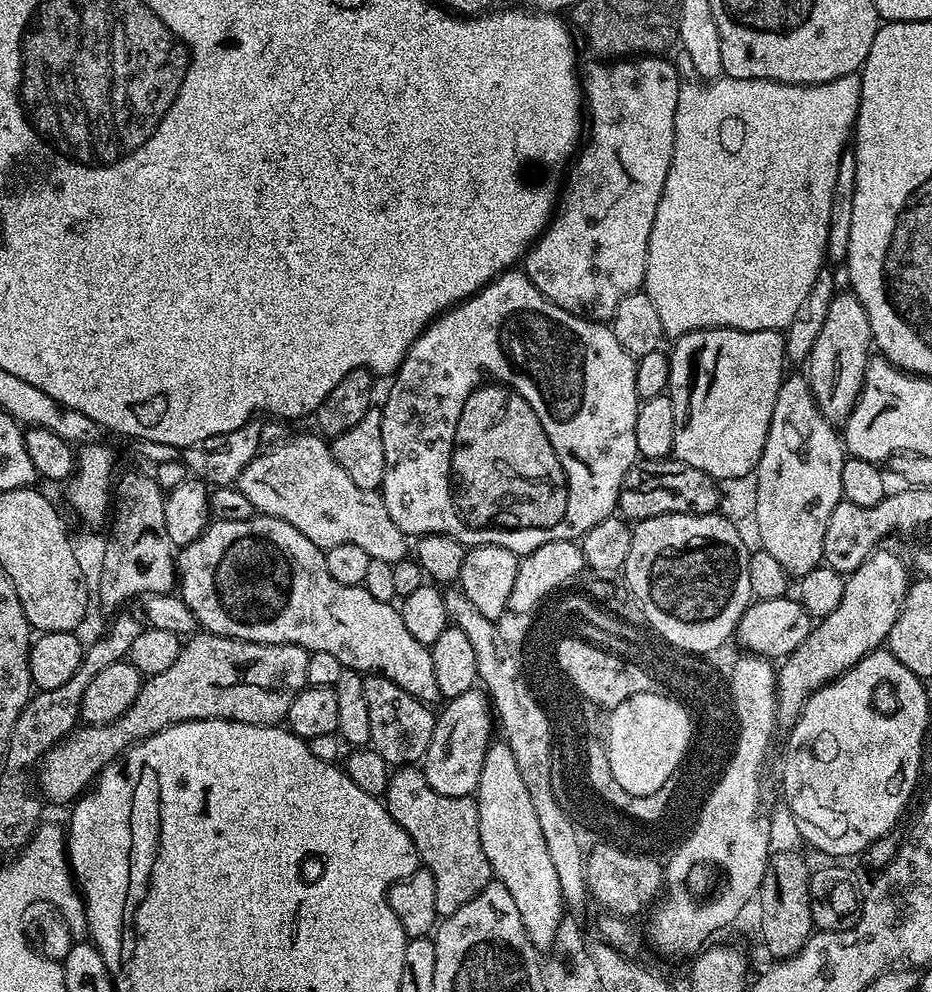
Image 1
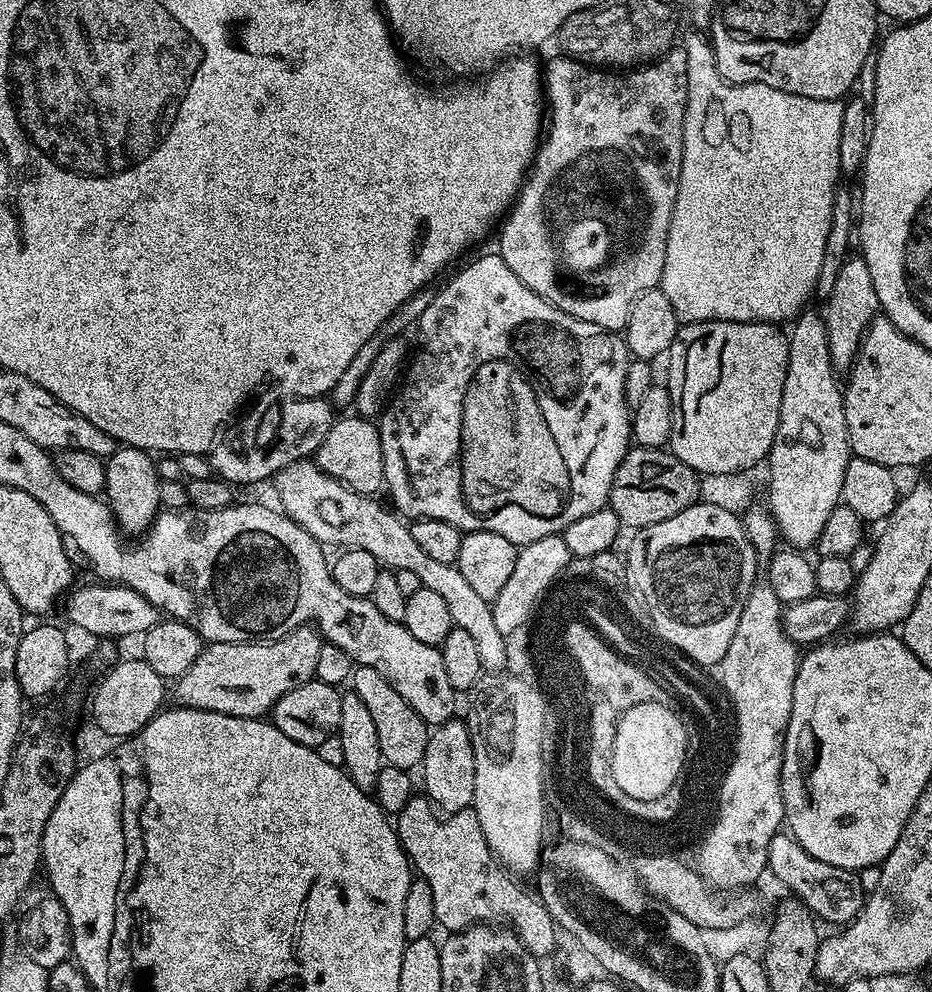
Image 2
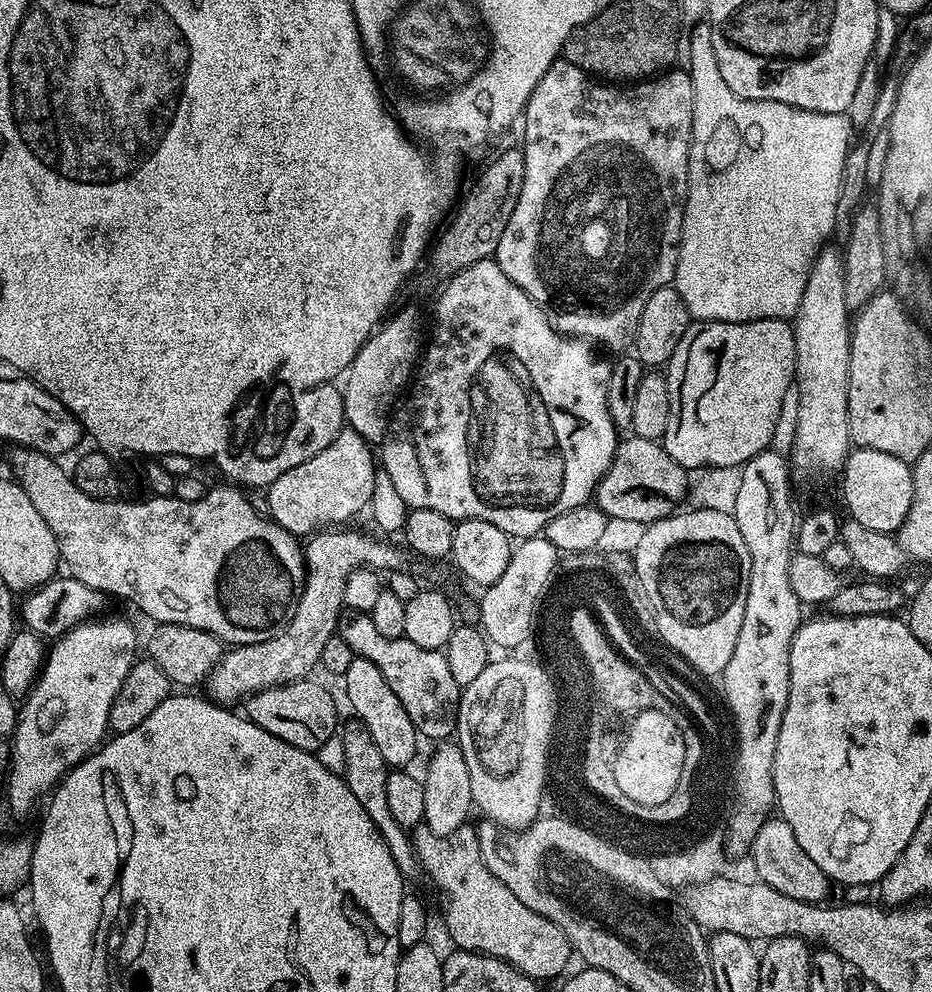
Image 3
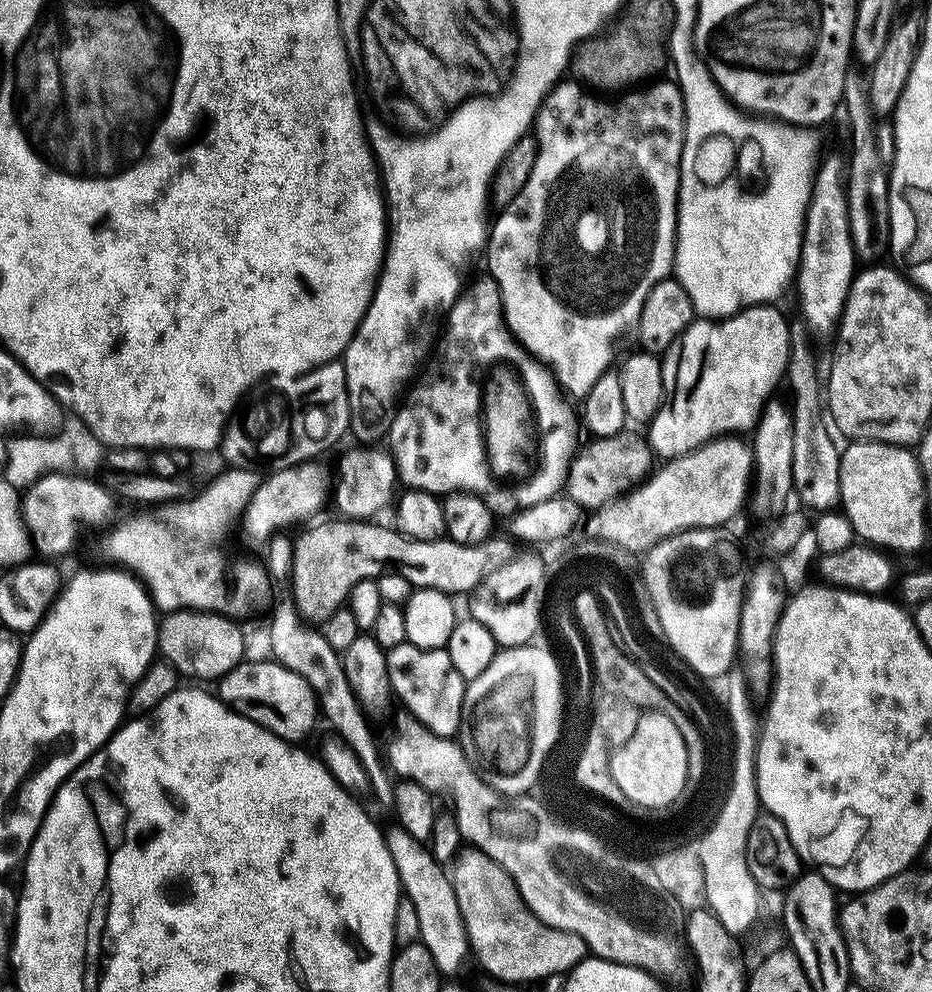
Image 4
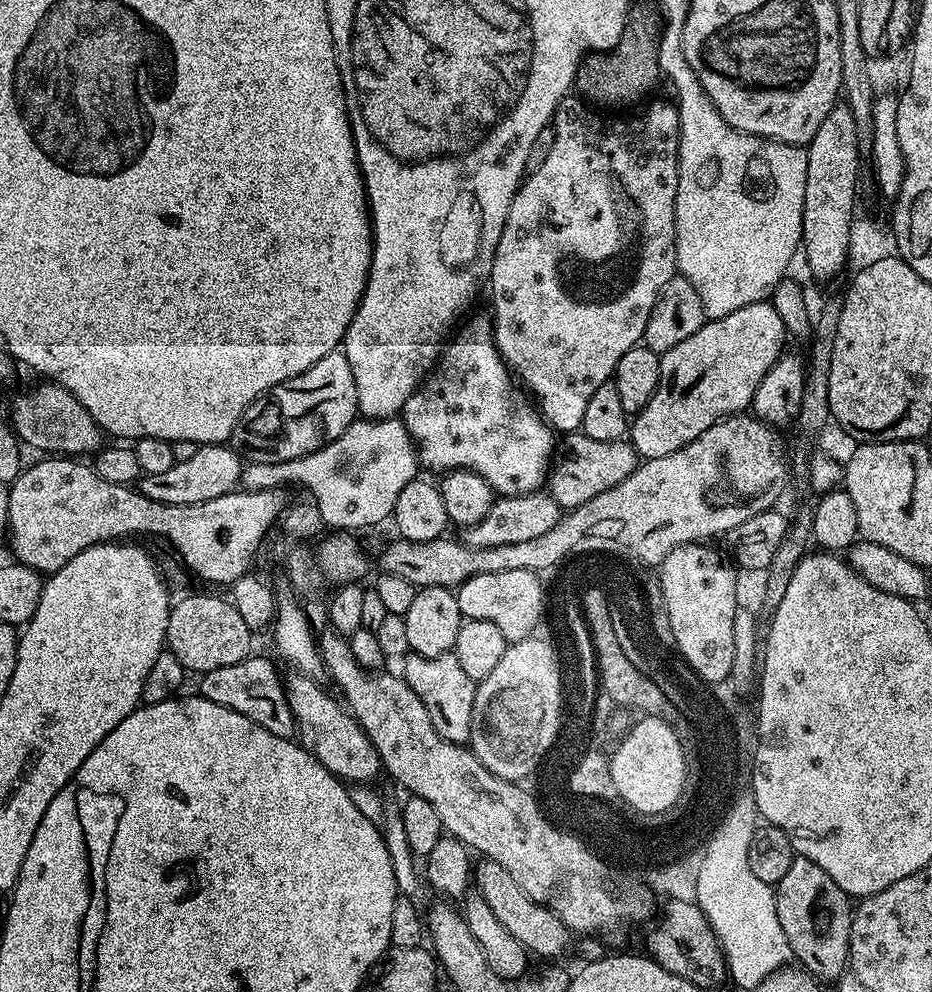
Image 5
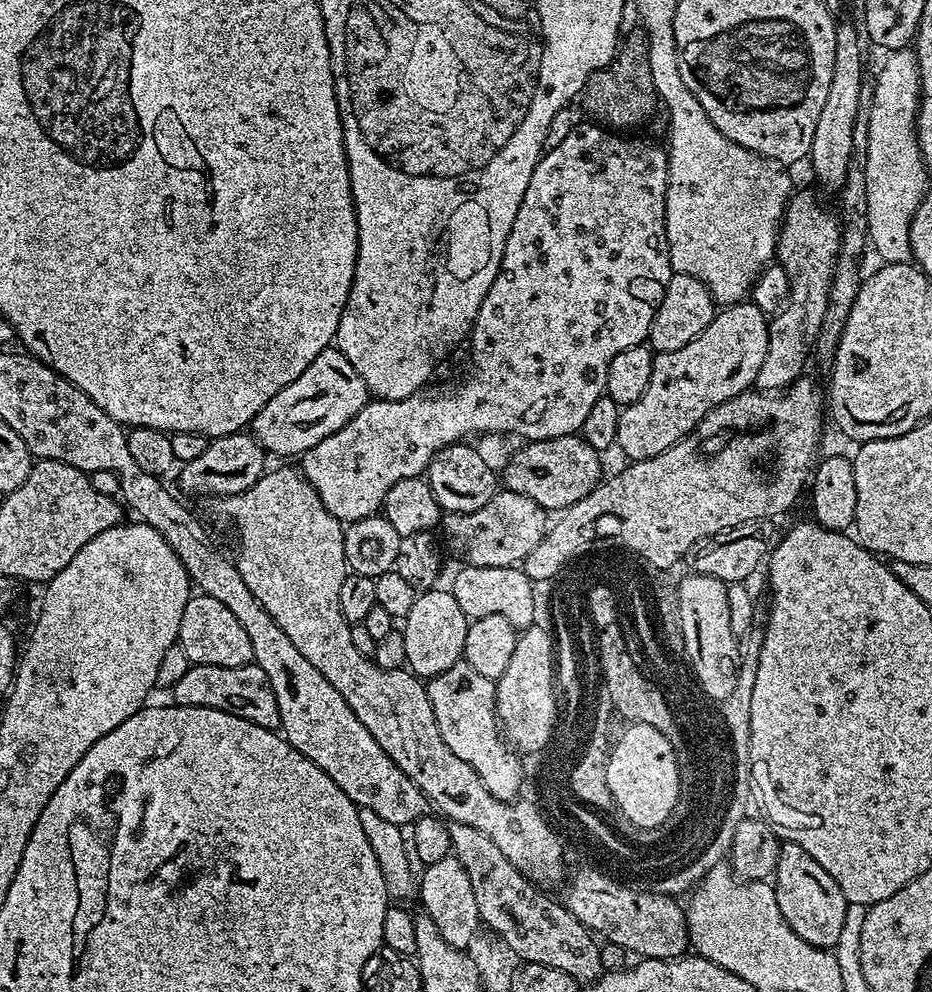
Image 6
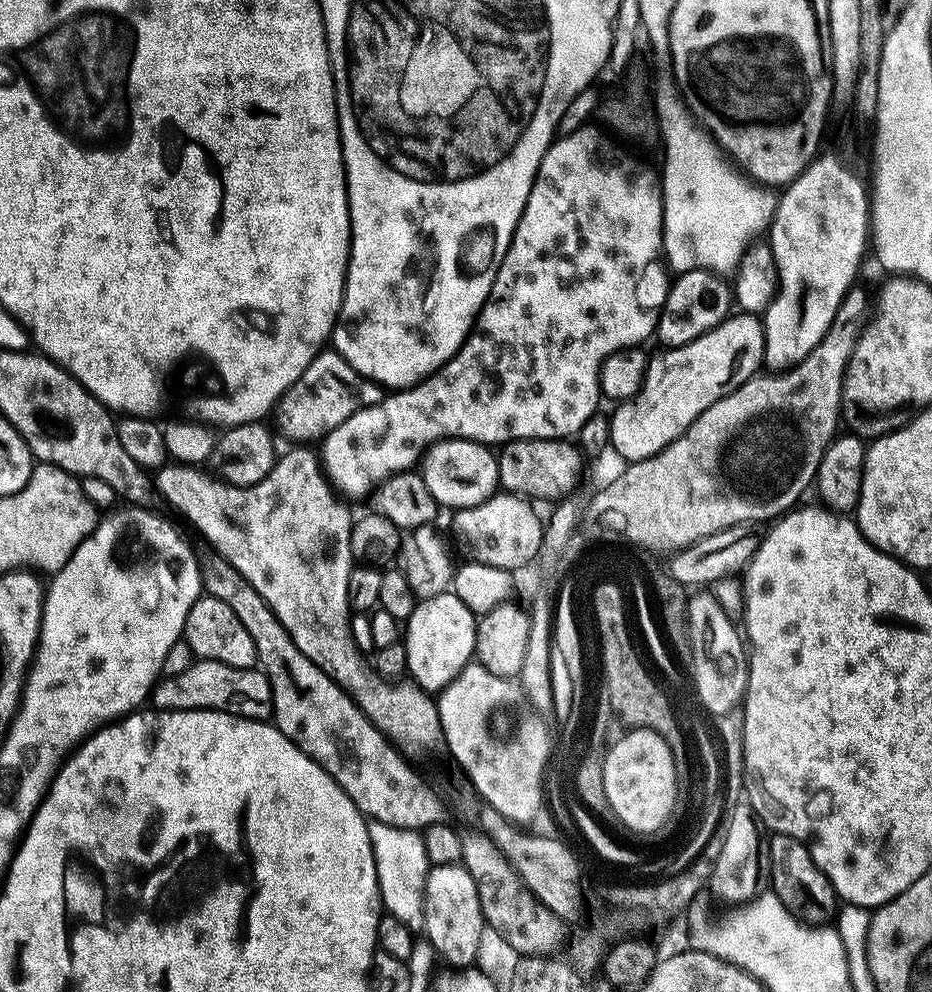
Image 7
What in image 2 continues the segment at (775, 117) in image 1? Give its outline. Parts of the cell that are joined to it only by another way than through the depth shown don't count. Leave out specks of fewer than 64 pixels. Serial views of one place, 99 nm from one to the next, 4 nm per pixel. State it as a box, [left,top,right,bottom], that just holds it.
[659,31,826,325]

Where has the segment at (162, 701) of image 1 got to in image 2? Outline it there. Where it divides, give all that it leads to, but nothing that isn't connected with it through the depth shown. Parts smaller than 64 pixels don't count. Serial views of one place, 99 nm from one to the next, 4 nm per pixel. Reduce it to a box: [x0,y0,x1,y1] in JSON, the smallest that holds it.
[175,626,322,720]

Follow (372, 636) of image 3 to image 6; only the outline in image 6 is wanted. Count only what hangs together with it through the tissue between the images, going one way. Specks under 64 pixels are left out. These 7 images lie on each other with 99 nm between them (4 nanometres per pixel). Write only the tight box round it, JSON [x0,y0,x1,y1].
[427,663,504,796]

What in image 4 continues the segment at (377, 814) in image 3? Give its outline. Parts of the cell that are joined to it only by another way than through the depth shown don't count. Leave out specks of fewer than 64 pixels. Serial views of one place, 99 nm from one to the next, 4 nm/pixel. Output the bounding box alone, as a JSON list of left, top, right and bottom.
[384,826,470,974]

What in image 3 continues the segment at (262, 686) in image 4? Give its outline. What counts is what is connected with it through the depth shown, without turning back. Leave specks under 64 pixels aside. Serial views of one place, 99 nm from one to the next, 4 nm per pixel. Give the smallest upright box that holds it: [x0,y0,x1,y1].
[246,678,338,753]

